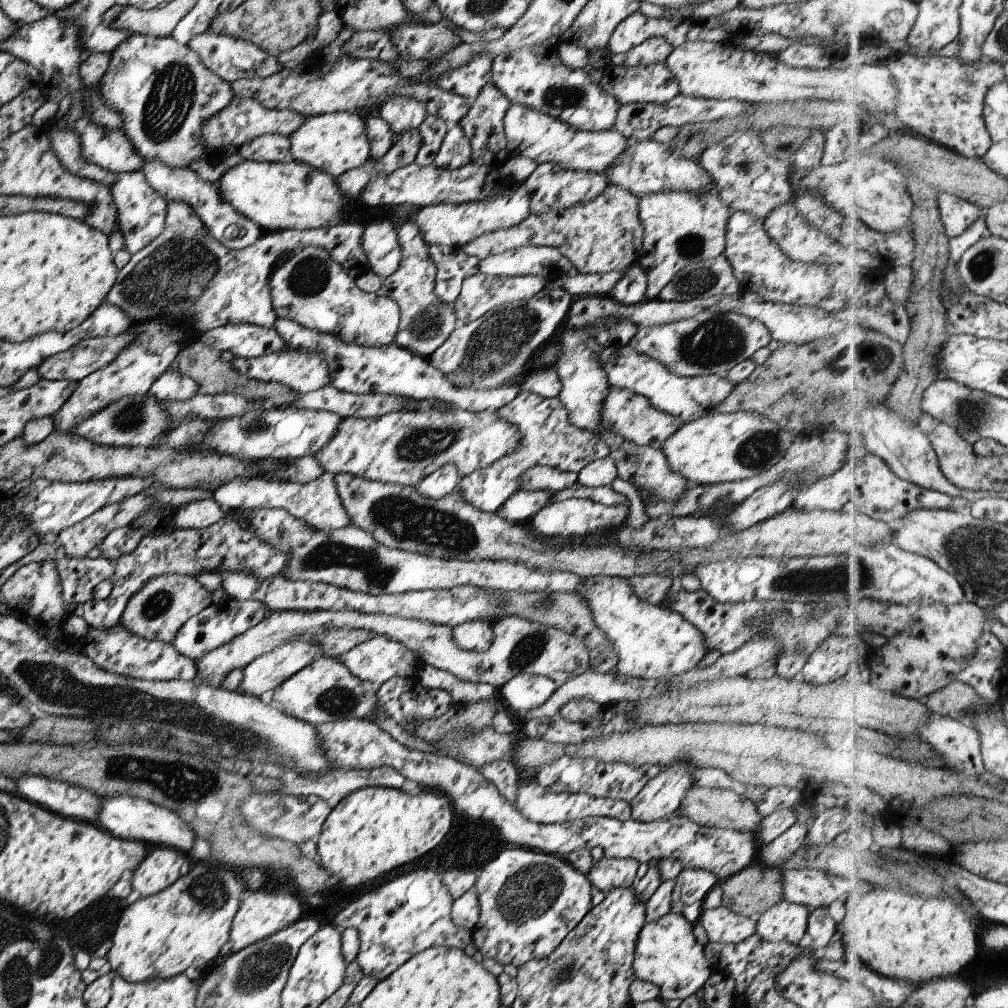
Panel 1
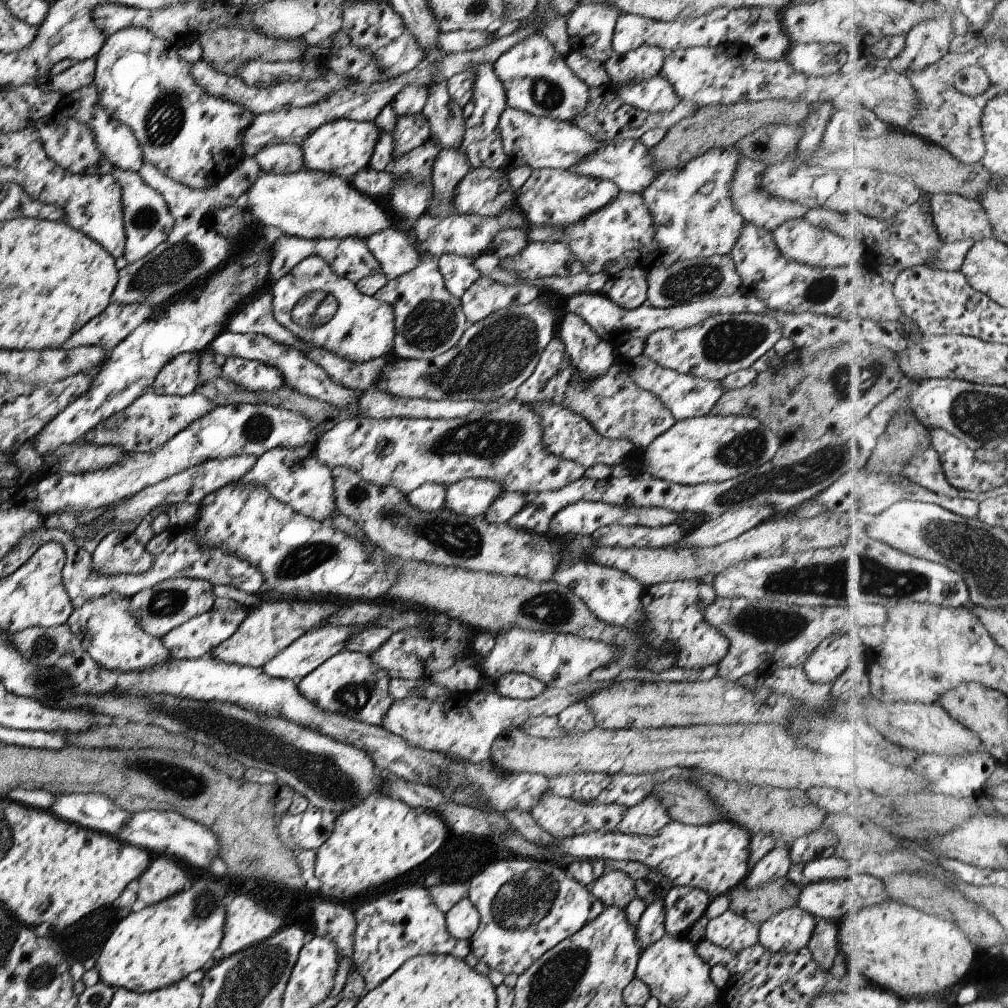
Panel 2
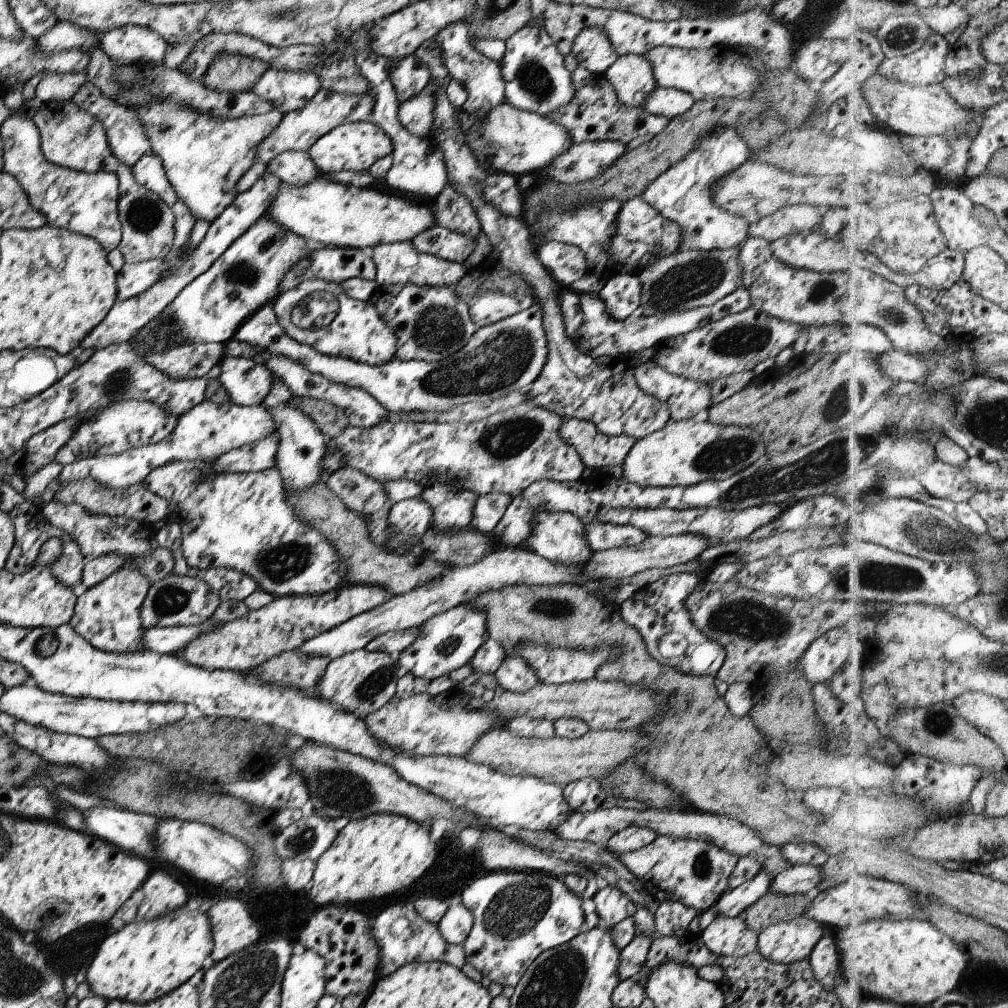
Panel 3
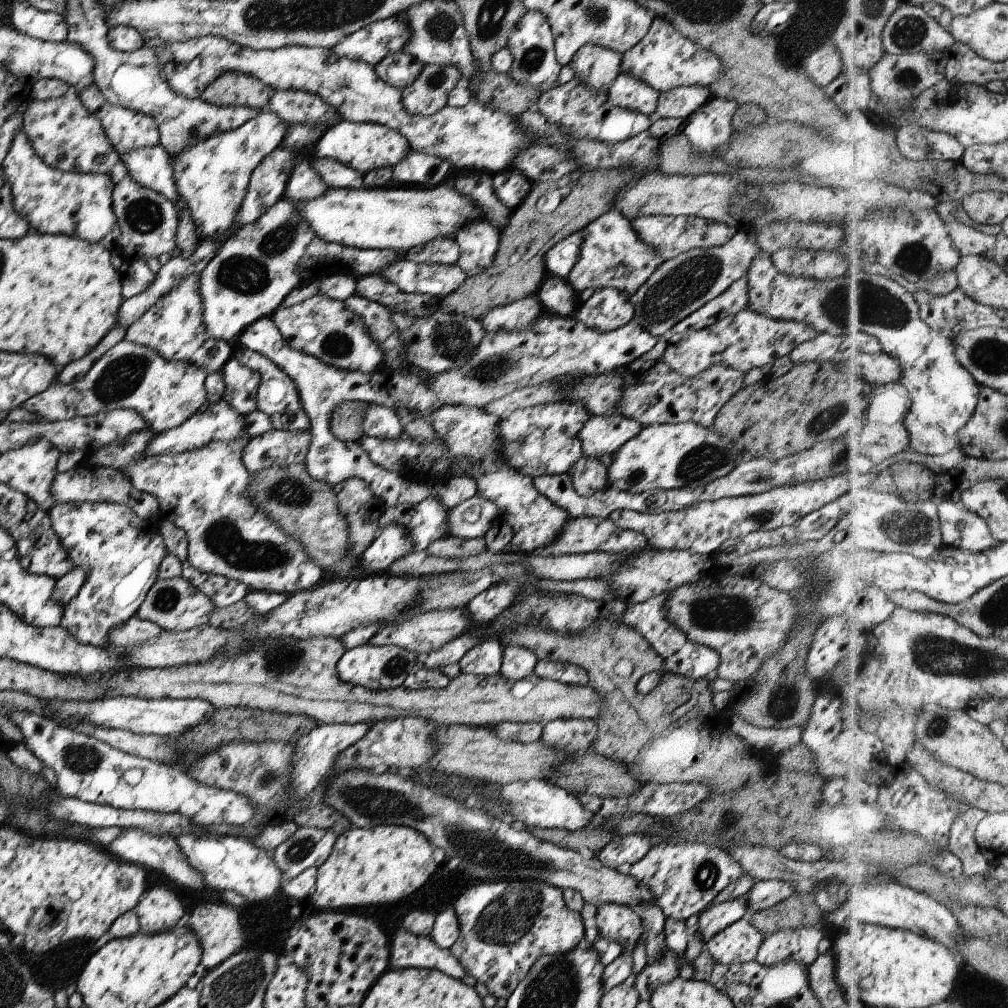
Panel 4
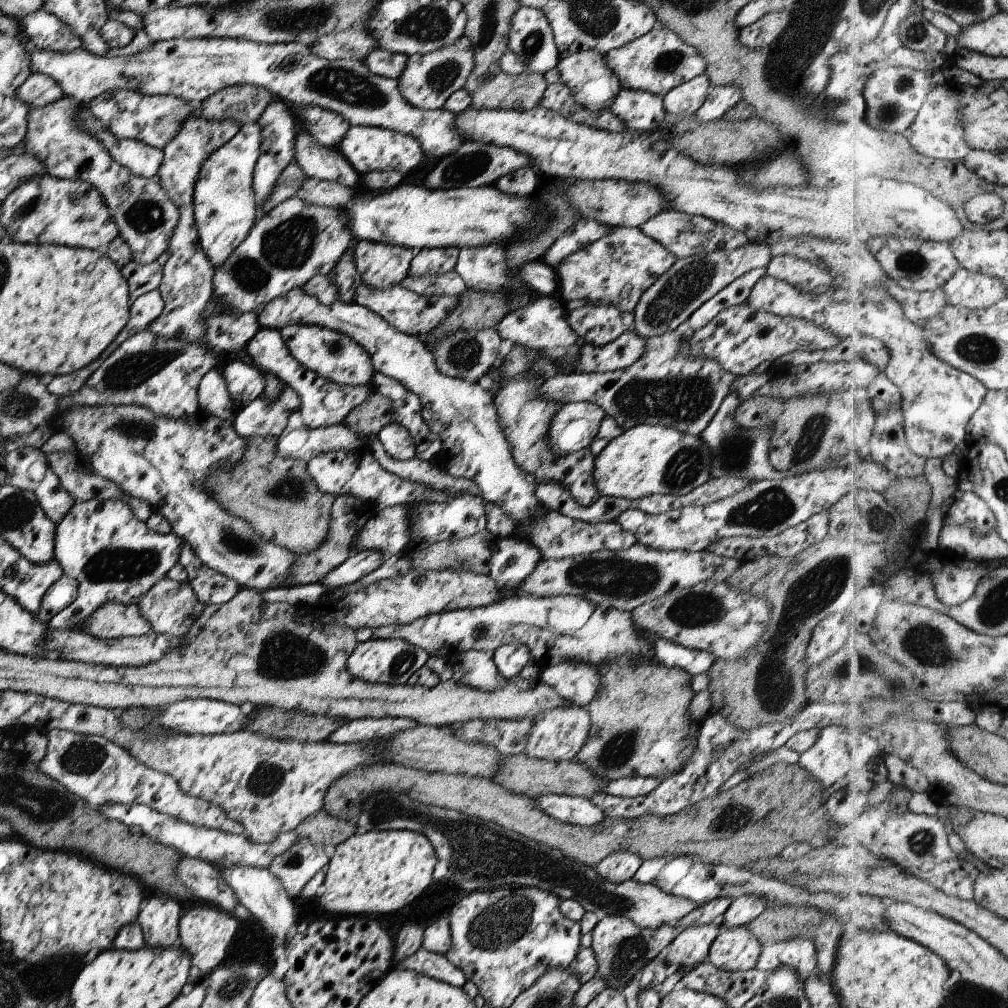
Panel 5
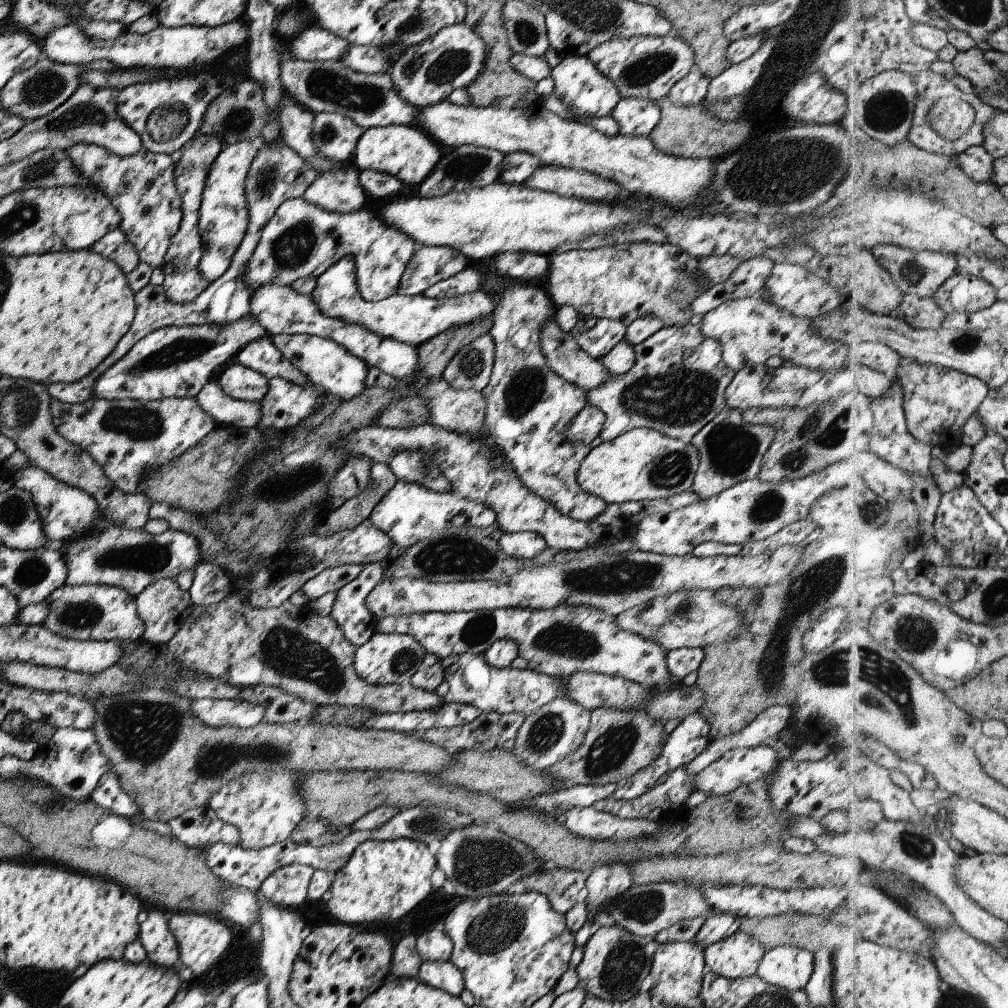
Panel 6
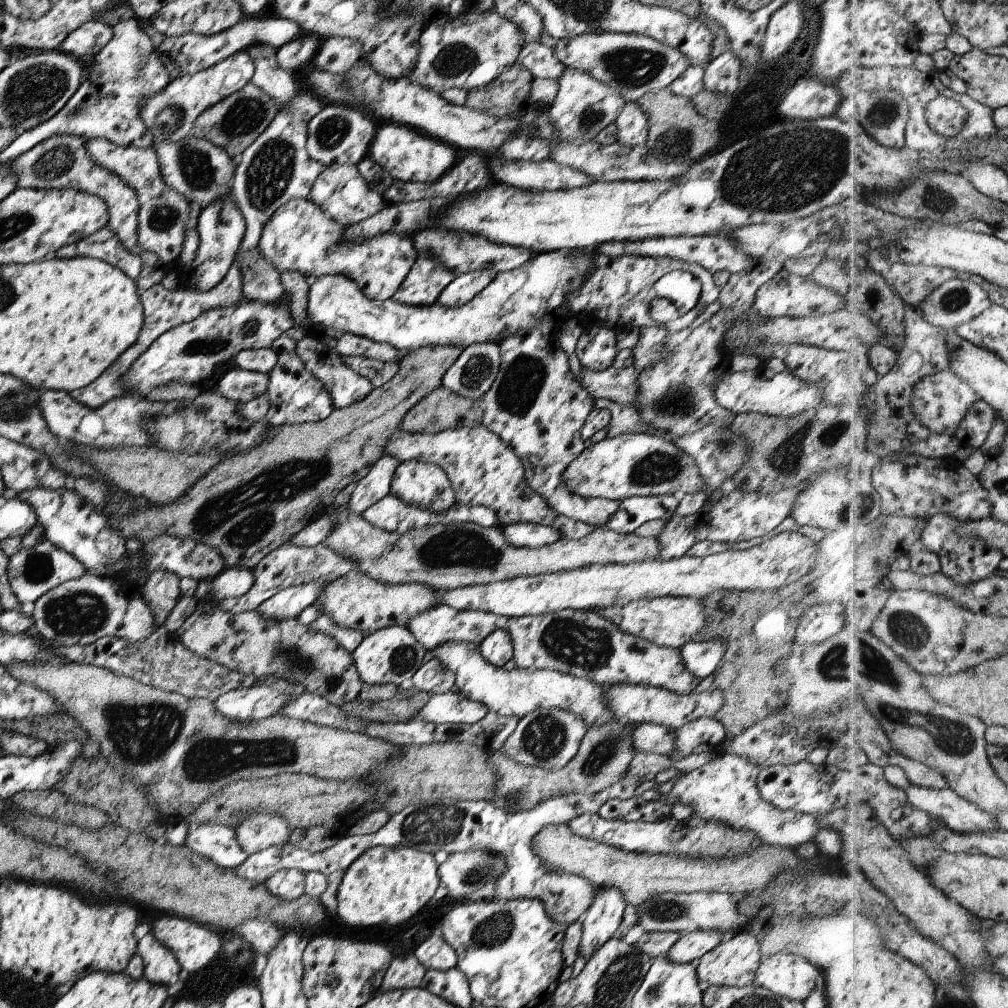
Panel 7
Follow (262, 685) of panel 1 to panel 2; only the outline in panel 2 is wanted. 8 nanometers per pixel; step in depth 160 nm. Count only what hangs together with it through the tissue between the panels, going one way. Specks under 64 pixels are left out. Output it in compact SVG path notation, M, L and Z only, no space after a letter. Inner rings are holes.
M318 626L306 634L299 636L296 640L293 640L286 648L283 648L281 652L277 652L271 660L267 660L261 670L271 676L271 678L277 679L289 679L303 678L312 672L317 666L320 666L327 658L338 654L343 651L343 646L347 644L349 636L361 632L366 626Z

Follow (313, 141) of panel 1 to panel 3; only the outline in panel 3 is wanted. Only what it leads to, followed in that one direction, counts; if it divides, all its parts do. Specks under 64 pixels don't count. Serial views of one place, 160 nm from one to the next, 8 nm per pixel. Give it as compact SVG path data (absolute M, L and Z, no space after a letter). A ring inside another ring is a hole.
M369 120L357 123L346 123L333 128L315 140L309 148L308 154L311 162L315 164L320 176L331 176L340 171L362 172L367 171L375 160L391 154L392 146L389 138L381 131L381 128L372 124Z

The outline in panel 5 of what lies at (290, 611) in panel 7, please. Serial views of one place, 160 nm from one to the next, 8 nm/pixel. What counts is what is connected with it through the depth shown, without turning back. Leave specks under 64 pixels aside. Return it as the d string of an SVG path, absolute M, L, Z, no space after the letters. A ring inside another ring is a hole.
M375 550L356 551L337 568L329 570L320 585L325 586L326 590L337 589L338 587L347 586L361 580L363 576L367 576L377 569L383 562L381 552Z

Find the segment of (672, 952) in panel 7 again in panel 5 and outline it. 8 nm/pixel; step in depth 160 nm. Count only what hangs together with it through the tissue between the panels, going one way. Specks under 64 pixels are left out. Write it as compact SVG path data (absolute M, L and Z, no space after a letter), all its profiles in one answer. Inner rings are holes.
M745 894L731 901L729 908L723 912L718 920L722 928L735 928L735 926L746 926L754 920L770 905L765 902L765 898L754 894Z

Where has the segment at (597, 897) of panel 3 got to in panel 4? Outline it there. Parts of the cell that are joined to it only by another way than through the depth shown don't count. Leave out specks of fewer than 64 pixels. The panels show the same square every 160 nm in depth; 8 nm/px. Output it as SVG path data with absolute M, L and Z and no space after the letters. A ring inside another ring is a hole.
M623 904L597 906L595 921L598 936L616 939L622 952L631 952L642 938L643 930L639 914Z

